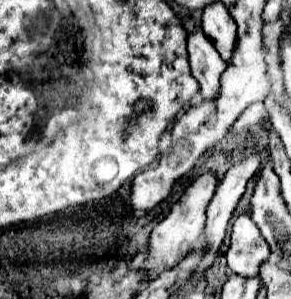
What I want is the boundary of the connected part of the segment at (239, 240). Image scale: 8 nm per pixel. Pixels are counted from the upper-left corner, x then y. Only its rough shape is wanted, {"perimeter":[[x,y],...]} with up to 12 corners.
{"perimeter":[[250,213],[232,227],[228,271],[258,275],[270,247]]}

